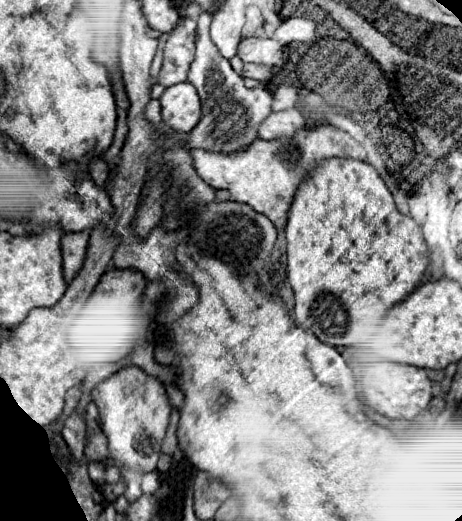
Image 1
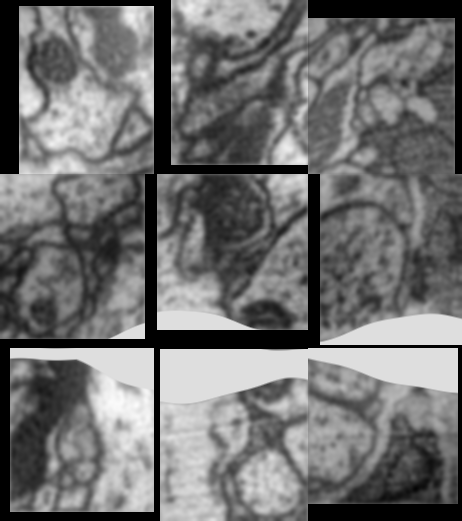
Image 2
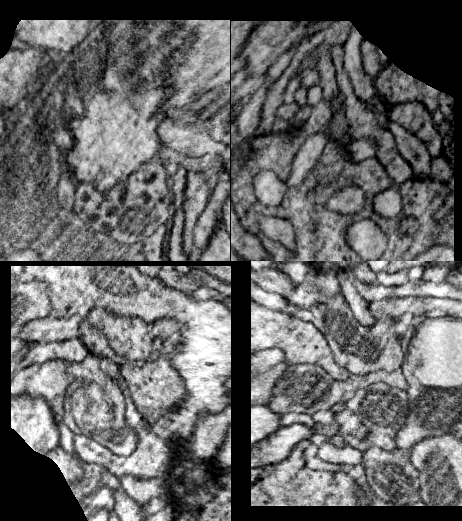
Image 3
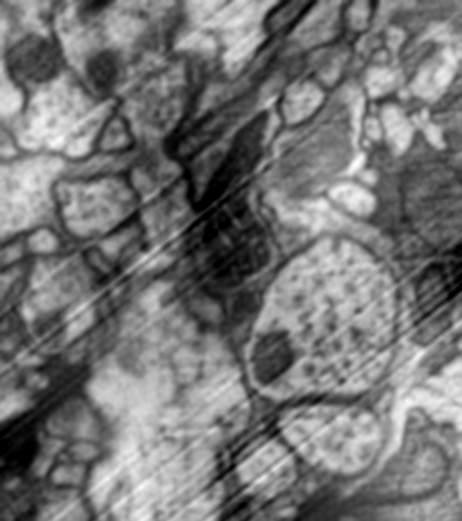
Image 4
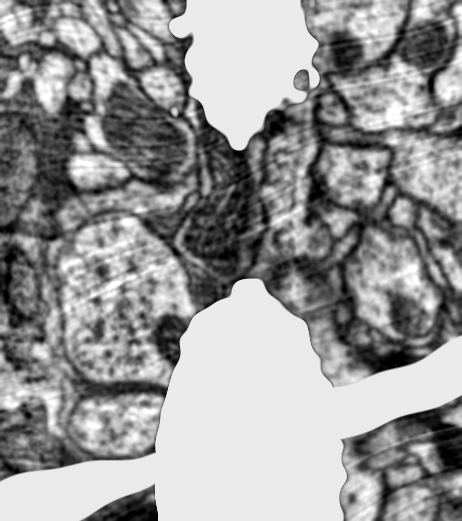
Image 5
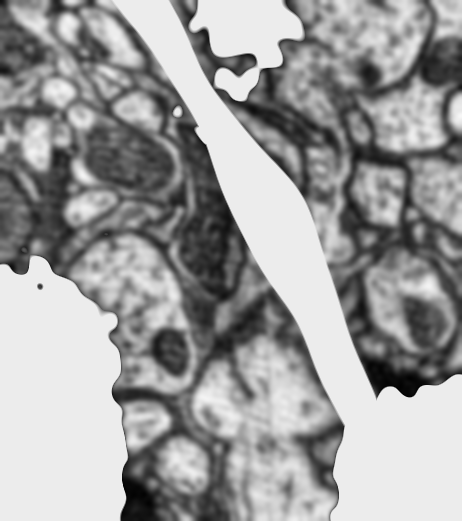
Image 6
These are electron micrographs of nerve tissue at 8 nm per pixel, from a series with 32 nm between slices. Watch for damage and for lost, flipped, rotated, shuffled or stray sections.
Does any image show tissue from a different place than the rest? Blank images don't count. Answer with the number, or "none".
3

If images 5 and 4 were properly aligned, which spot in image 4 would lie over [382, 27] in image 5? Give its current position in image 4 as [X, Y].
[72, 44]

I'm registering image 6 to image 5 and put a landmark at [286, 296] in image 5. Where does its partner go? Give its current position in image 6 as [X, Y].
[264, 312]

